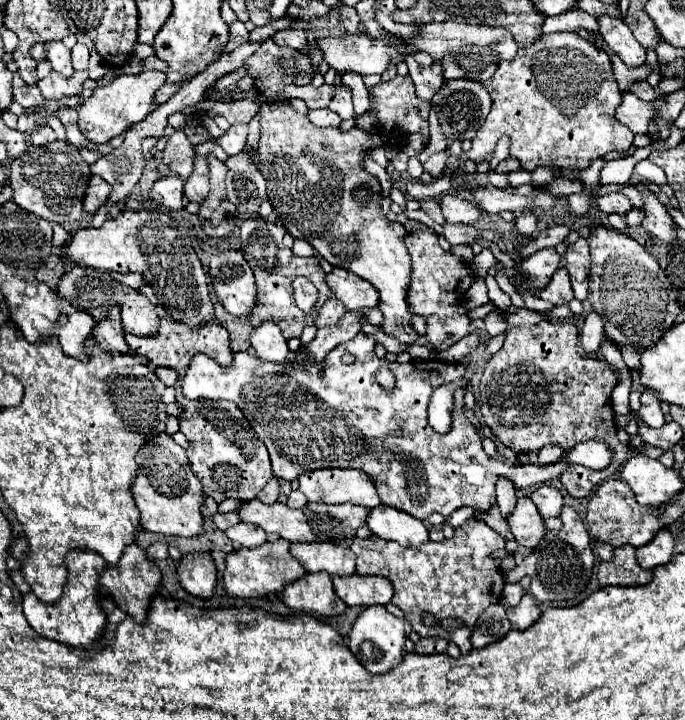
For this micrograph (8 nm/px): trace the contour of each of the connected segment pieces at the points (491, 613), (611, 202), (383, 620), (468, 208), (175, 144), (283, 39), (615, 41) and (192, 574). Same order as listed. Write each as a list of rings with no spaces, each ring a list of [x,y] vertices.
[[[495,603],[483,611],[483,615],[477,619],[475,627],[471,629],[471,643],[473,649],[483,649],[499,639],[503,639],[511,631],[511,623],[507,619],[505,607],[501,603]]]
[[[611,191],[611,193],[605,193],[605,195],[599,195],[595,199],[595,207],[603,213],[627,213],[631,209],[631,201],[627,195],[619,193],[619,191]]]
[[[367,607],[361,611],[359,619],[355,621],[347,645],[353,651],[353,655],[359,659],[359,663],[369,673],[387,673],[389,669],[395,669],[403,659],[403,645],[405,645],[405,631],[403,631],[403,619],[391,615],[385,607]]]
[[[445,195],[441,199],[441,211],[447,223],[461,223],[461,225],[473,225],[481,215],[473,203],[457,195]]]
[[[175,131],[173,135],[167,137],[167,145],[163,149],[163,163],[171,171],[175,171],[175,175],[179,175],[183,181],[193,171],[193,159],[195,159],[193,143],[187,139],[183,131]]]
[[[283,29],[283,31],[275,33],[273,41],[281,47],[295,47],[295,49],[303,51],[305,45],[307,45],[307,31],[303,31],[303,29]]]
[[[609,15],[599,17],[599,33],[609,49],[627,63],[627,67],[641,67],[645,63],[645,49],[631,35],[631,29],[623,19]]]
[[[193,553],[191,559],[185,555],[177,567],[177,577],[181,587],[199,599],[209,599],[215,593],[217,567],[207,553]]]

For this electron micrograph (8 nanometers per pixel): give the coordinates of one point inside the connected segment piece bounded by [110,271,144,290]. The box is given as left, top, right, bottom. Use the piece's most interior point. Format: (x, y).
(134, 280)

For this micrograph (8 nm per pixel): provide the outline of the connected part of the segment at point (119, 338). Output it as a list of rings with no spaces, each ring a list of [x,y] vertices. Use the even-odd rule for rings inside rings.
[[[111,307],[109,309],[109,317],[103,319],[103,323],[99,323],[95,329],[93,329],[93,337],[97,341],[99,347],[103,347],[105,351],[109,353],[123,353],[127,355],[129,353],[129,347],[127,347],[127,341],[125,341],[125,331],[121,327],[121,317],[119,317],[119,307]]]

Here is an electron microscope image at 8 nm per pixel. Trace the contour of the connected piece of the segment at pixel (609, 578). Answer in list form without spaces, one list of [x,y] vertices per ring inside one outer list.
[[[619,545],[611,561],[603,561],[597,571],[599,585],[645,585],[651,581],[651,571],[641,569],[635,559],[635,547]]]

